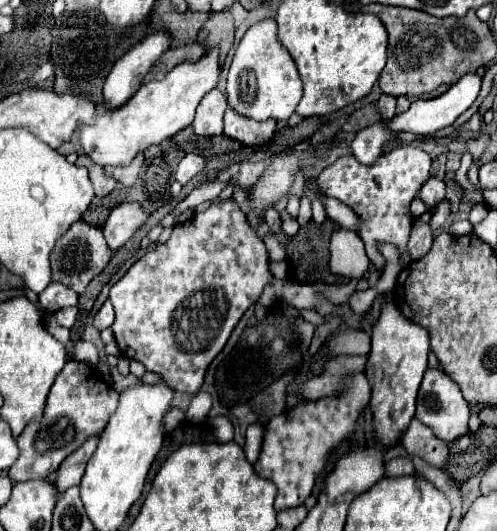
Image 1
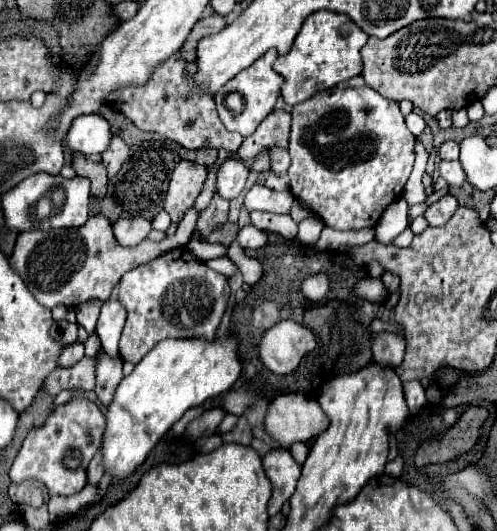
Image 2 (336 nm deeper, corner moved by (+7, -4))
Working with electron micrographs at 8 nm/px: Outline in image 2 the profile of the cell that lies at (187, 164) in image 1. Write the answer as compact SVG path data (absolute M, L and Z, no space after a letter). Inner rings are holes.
M181 161L175 165L171 183L165 195L165 211L173 223L179 223L187 209L193 207L207 179L207 167L191 161Z

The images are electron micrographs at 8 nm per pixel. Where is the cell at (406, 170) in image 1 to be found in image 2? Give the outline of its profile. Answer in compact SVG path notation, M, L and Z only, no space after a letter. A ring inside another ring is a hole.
M357 75L293 107L289 153L291 193L313 209L327 227L359 231L365 227L375 227L387 205L401 197L415 161L415 135L407 129L399 103L381 97L361 79L361 75Z

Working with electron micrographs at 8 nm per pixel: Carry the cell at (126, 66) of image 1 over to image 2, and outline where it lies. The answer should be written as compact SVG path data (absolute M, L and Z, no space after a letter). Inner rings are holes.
M91 113L73 119L69 135L65 135L65 145L71 153L93 155L109 149L109 139L111 139L109 123L101 115Z

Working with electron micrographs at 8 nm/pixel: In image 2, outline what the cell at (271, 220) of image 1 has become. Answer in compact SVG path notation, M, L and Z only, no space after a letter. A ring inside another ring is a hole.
M235 157L225 159L219 167L217 167L217 183L215 189L223 199L235 199L243 187L245 187L245 179L249 175L249 167Z

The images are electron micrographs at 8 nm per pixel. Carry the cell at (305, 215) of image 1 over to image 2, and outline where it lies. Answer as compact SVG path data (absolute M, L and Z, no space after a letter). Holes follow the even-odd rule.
M271 147L269 149L271 157L271 169L273 173L285 173L289 169L289 151L283 147Z

